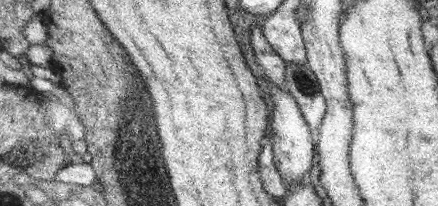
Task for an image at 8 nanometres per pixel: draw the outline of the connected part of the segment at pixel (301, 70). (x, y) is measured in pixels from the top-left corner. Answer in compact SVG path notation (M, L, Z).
M288 63L287 82L284 90L289 91L300 103L301 112L313 130L320 129L328 109L325 95L320 89L317 75L309 64Z

